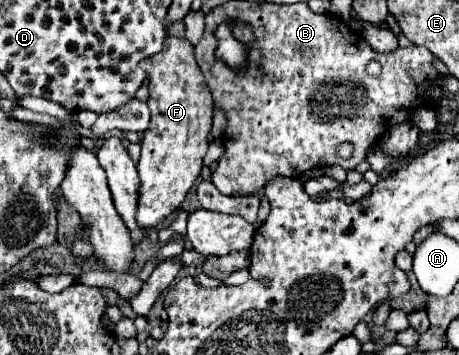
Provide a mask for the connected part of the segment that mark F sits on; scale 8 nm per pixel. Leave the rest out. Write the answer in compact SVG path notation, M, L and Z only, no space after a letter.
M167 36L163 50L141 62L149 78L151 124L141 140L141 158L137 164L141 190L137 220L143 228L153 228L179 208L187 192L199 178L207 136L211 132L213 96L193 56L193 46L185 38Z

